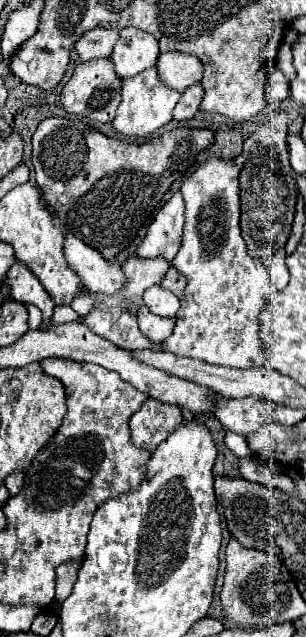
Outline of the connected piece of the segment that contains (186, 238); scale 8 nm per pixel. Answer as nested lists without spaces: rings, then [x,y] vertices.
[[[207,159],[201,163],[191,177],[181,185],[181,195],[185,199],[185,231],[179,253],[173,265],[183,273],[187,281],[185,297],[181,309],[175,317],[173,333],[161,343],[165,351],[175,355],[185,355],[211,365],[223,365],[233,369],[263,367],[267,363],[263,355],[263,341],[259,337],[259,313],[263,305],[277,293],[271,285],[269,273],[259,259],[251,259],[245,249],[245,241],[239,229],[239,167],[227,159]]]

